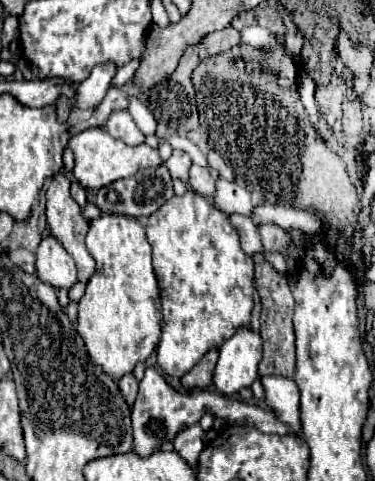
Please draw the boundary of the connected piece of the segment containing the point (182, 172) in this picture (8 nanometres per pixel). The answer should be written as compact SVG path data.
M173 150L171 158L165 162L165 166L169 168L171 178L179 178L179 180L183 180L187 184L187 178L189 178L187 172L189 172L189 166L191 166L189 154L185 154L181 150Z

